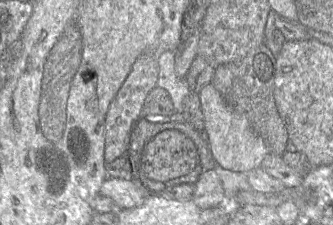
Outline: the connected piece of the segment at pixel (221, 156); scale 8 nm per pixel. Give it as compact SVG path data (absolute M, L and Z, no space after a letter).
M213 83L204 86L199 97L204 115L204 131L208 135L214 160L223 168L235 172L249 172L259 168L269 151L264 141L253 131L248 119L227 104Z

